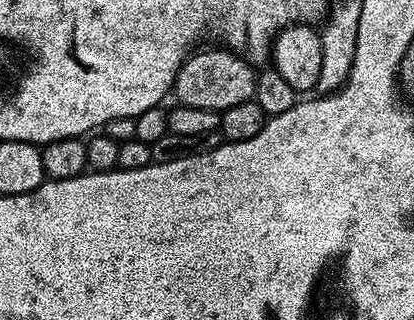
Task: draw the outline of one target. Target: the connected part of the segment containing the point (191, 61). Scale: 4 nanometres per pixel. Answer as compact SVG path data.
M231 49L200 50L189 53L176 71L174 87L175 101L181 106L206 108L223 112L234 108L234 104L251 102L258 94L258 70L247 58Z

